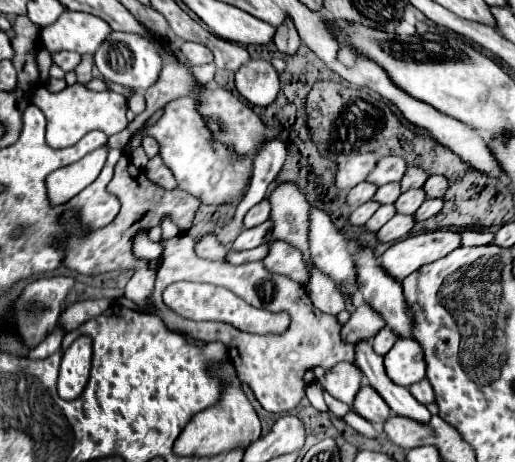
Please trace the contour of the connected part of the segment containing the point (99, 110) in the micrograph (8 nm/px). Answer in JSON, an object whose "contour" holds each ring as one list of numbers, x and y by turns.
{"contour":[[78,82,72,86,66,86,58,94,48,92,46,86,40,84,32,92,30,102,36,104,46,116,46,144,50,148,72,146,90,130,102,130,106,136,114,136,128,126,128,120,126,120,128,104,122,94,116,94,110,90,108,92,94,92]]}

